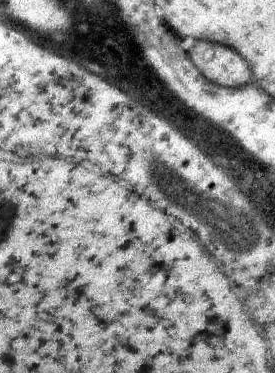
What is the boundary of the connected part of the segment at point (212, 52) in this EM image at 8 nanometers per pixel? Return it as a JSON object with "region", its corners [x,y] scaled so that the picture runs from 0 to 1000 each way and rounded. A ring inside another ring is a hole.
{"region":[[[713,107],[684,139],[698,169],[756,217],[844,239],[916,217],[909,177],[869,142],[764,107]]]}

